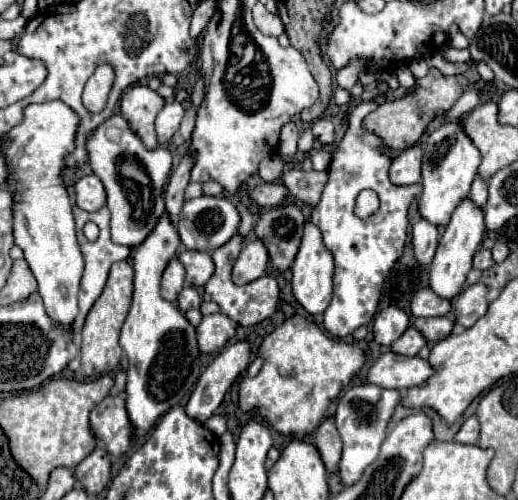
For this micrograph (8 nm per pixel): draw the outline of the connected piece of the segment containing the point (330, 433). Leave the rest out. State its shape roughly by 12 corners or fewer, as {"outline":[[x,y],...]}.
{"outline":[[334,418],[316,430],[316,448],[326,472],[338,472],[342,440]]}

